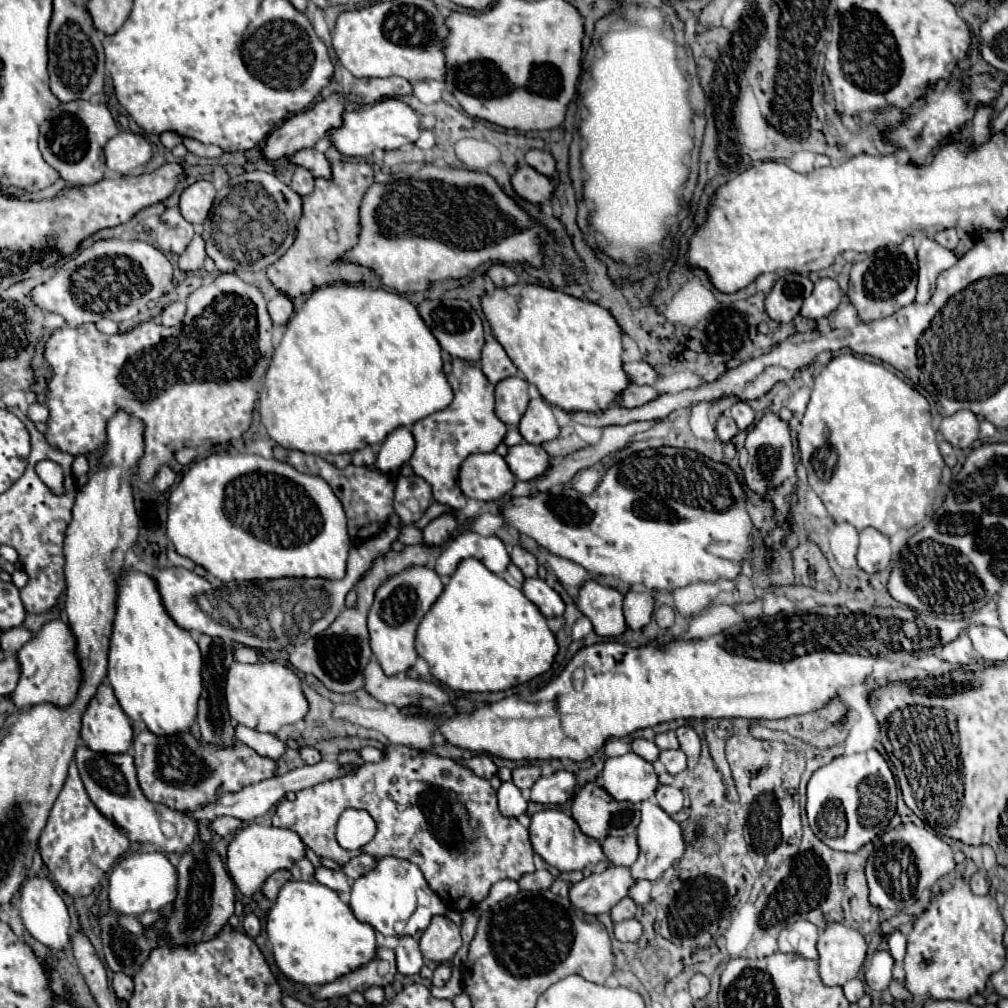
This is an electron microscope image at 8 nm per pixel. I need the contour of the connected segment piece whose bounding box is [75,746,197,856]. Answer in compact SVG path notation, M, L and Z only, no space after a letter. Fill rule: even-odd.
M79 746L75 760L77 760L85 790L89 794L91 802L95 804L95 808L99 808L99 812L103 812L103 816L107 816L107 820L111 820L115 826L119 826L119 830L131 842L155 844L165 854L175 854L175 856L183 856L183 852L191 850L191 844L197 836L197 822L191 820L187 814L169 810L163 804L153 804L151 800L147 800L137 784L135 764L129 754L103 754L101 756L99 752L89 750L87 746ZM165 824L171 824L173 830L169 832L167 830L169 826L165 826Z

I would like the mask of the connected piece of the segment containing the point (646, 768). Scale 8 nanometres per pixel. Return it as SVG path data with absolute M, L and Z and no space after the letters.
M627 752L619 758L607 758L601 772L603 788L615 798L625 802L643 802L655 796L659 786L653 764Z

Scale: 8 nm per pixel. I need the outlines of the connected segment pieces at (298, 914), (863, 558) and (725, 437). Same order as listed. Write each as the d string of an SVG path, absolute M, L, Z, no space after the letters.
M289 880L267 914L267 936L275 964L289 978L305 986L323 986L361 968L377 954L375 930L355 918L339 894L319 882Z
M865 528L861 532L861 542L859 542L859 552L857 552L857 562L859 568L865 570L867 574L885 570L891 560L891 546L889 538L883 536L875 528Z
M721 414L721 418L717 420L717 426L715 426L715 432L717 432L717 438L719 438L721 442L729 442L729 440L739 432L739 428L737 428L737 424L731 420L729 414Z

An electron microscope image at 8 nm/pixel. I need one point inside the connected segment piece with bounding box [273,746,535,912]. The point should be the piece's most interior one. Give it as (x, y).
(472, 846)

